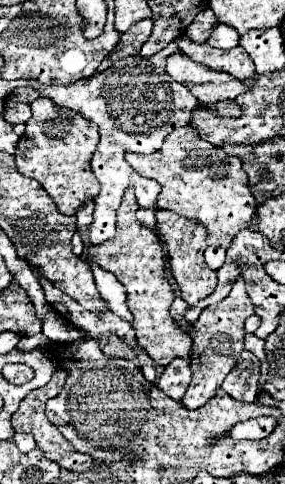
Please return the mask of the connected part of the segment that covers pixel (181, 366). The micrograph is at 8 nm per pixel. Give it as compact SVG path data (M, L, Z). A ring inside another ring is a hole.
M175 358L175 362L171 362L171 366L167 366L161 374L161 378L155 382L169 398L173 400L181 400L187 392L187 386L191 382L191 368L189 368L189 360L183 358Z

